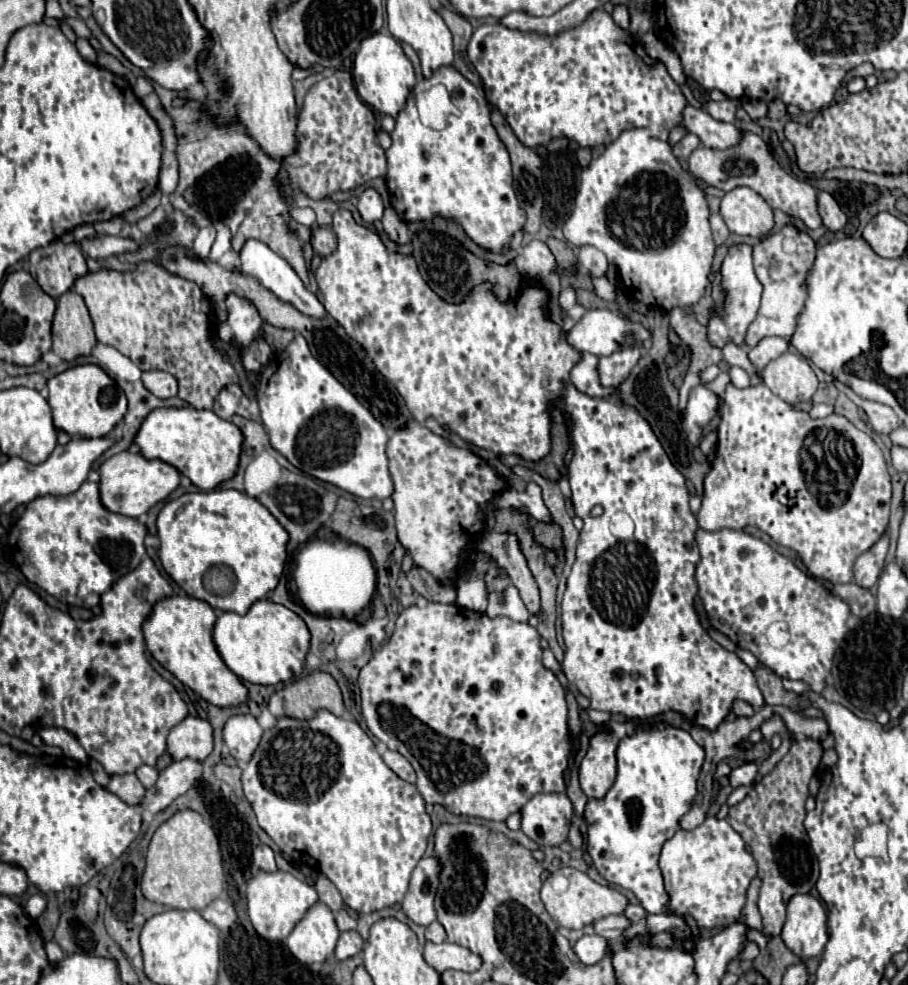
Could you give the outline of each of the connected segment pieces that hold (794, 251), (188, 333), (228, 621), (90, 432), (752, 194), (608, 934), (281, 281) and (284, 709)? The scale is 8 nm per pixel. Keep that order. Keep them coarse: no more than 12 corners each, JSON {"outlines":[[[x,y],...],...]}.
{"outlines":[[[792,225],[754,245],[764,285],[746,345],[790,339],[814,241]],[[156,261],[74,289],[96,339],[212,409],[238,381],[210,299]],[[270,599],[224,613],[212,637],[256,685],[300,675],[306,623]],[[98,365],[48,379],[54,427],[106,437],[124,391]],[[736,187],[720,215],[736,235],[764,237],[774,211],[762,195]],[[610,915],[592,923],[596,935],[612,941],[628,927],[624,915]],[[244,241],[234,271],[254,277],[310,317],[324,305],[280,255]],[[314,671],[276,691],[274,717],[344,713],[332,675]]]}

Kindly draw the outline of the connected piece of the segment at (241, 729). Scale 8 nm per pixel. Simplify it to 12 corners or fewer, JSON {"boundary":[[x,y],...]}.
{"boundary":[[234,715],[224,725],[224,743],[238,761],[258,747],[262,727],[252,715]]}

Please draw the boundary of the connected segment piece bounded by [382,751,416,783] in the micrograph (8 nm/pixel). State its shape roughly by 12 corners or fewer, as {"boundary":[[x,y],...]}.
{"boundary":[[386,751],[386,763],[400,779],[416,783],[416,773],[400,753]]}

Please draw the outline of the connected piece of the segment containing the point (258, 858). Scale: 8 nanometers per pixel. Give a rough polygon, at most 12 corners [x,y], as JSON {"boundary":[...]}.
{"boundary":[[260,845],[251,854],[254,867],[276,871],[274,853]]}

